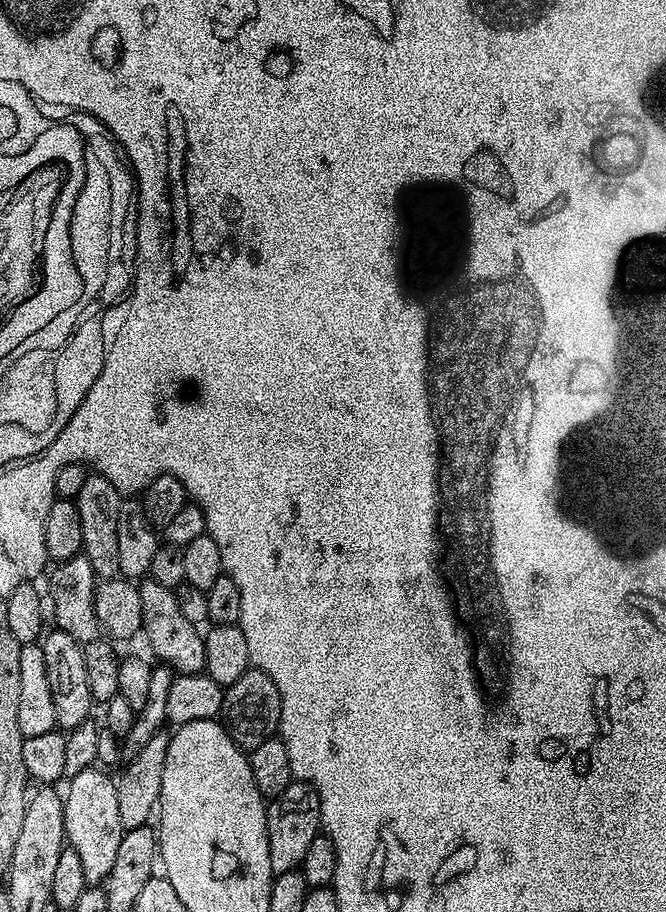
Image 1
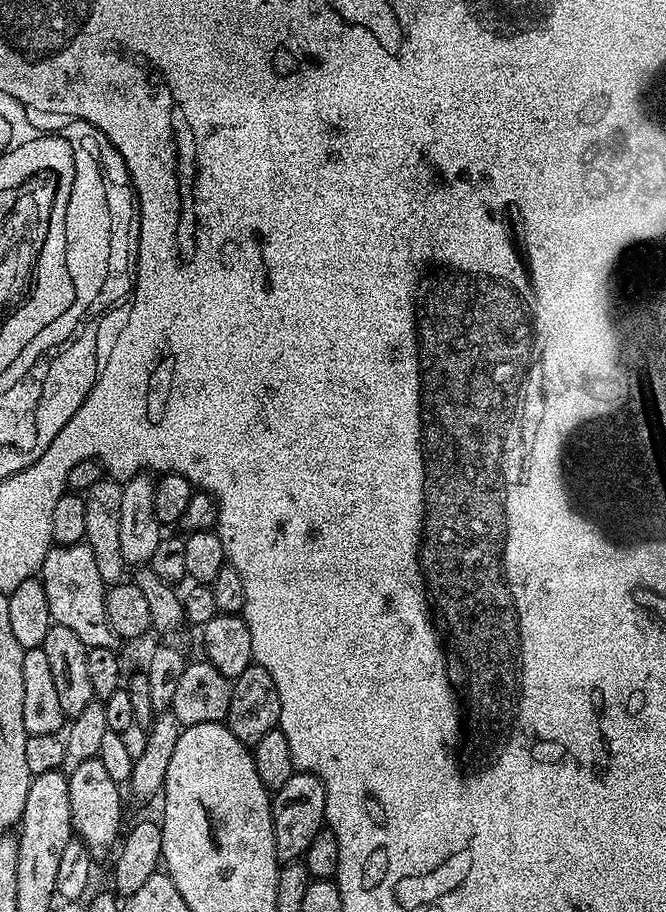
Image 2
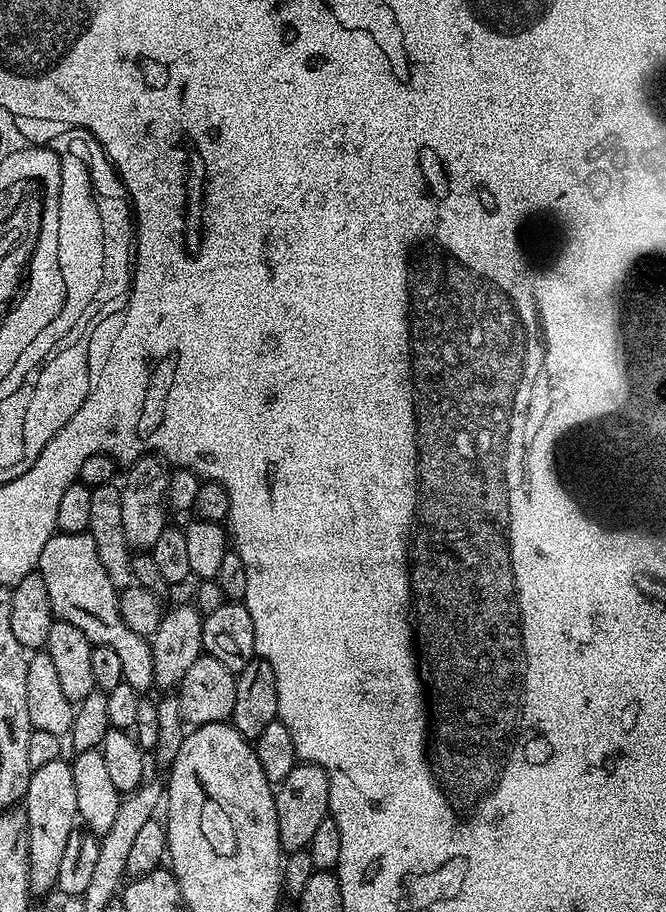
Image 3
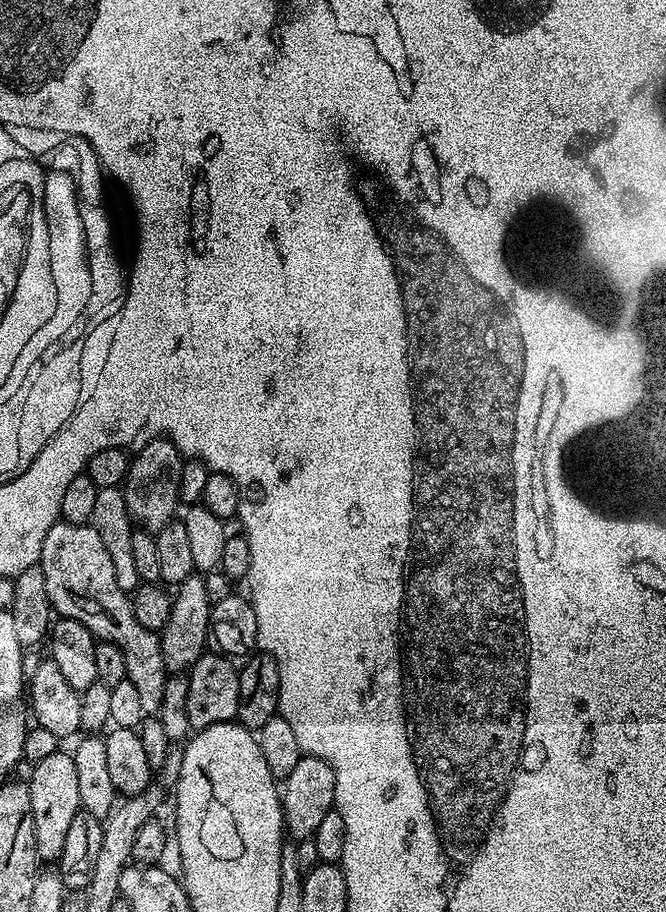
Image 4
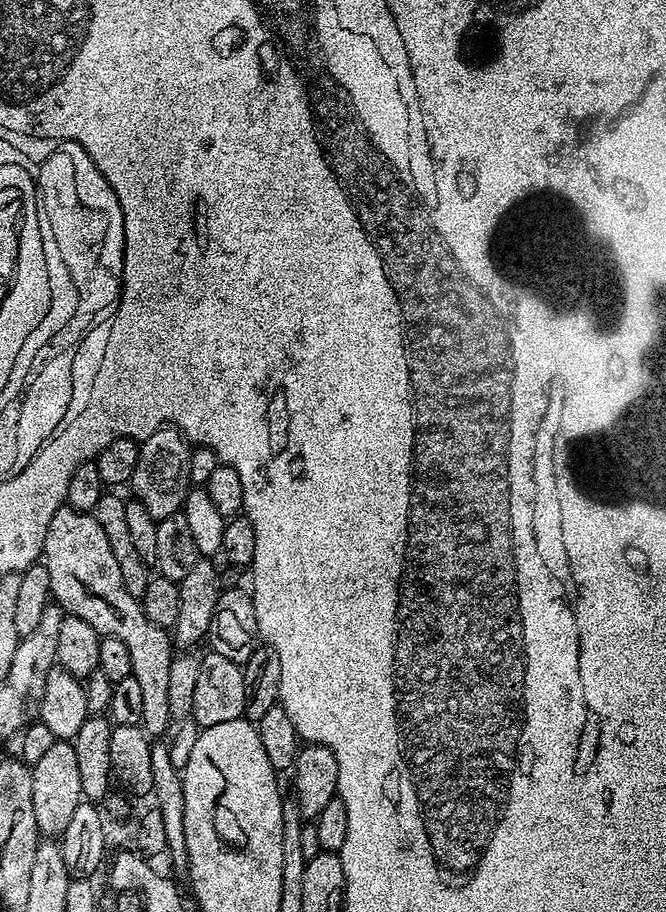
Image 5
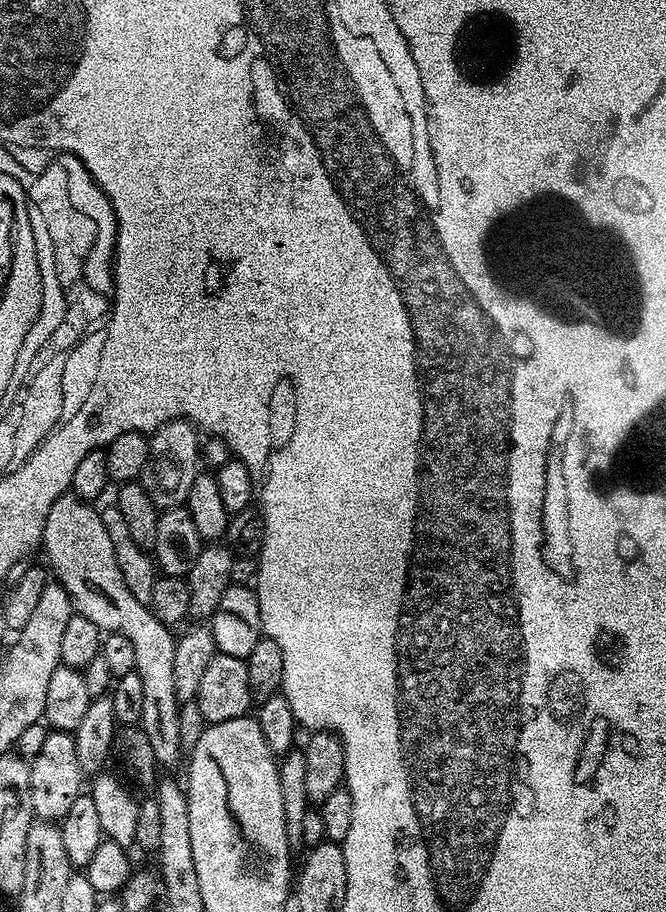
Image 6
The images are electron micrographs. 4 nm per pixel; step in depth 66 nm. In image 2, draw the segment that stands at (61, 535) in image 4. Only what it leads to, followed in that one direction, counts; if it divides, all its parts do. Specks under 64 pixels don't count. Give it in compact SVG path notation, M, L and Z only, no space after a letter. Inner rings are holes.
M86 542L62 544L49 548L38 579L44 584L46 602L50 602L53 624L67 626L88 648L115 649L118 637L112 631L106 616L104 593L106 585L98 574L98 562L94 562L94 550Z

